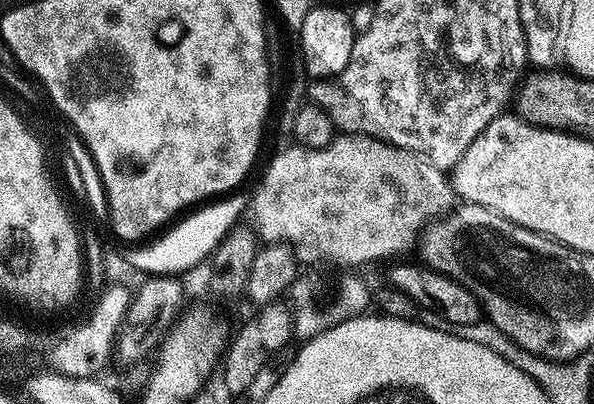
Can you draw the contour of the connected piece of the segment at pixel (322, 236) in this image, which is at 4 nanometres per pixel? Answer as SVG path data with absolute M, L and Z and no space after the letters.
M339 135L330 141L324 149L304 149L302 147L290 147L283 149L267 165L255 194L249 197L249 217L251 213L251 225L254 236L263 243L282 243L291 246L295 256L300 262L306 261L332 261L335 265L367 265L370 261L383 261L399 259L402 253L407 253L411 248L416 248L421 234L436 219L442 218L456 204L455 190L444 170L430 165L423 157L410 153L408 149L402 149L396 145L390 145L387 141L379 141L375 137L360 137L358 135Z

